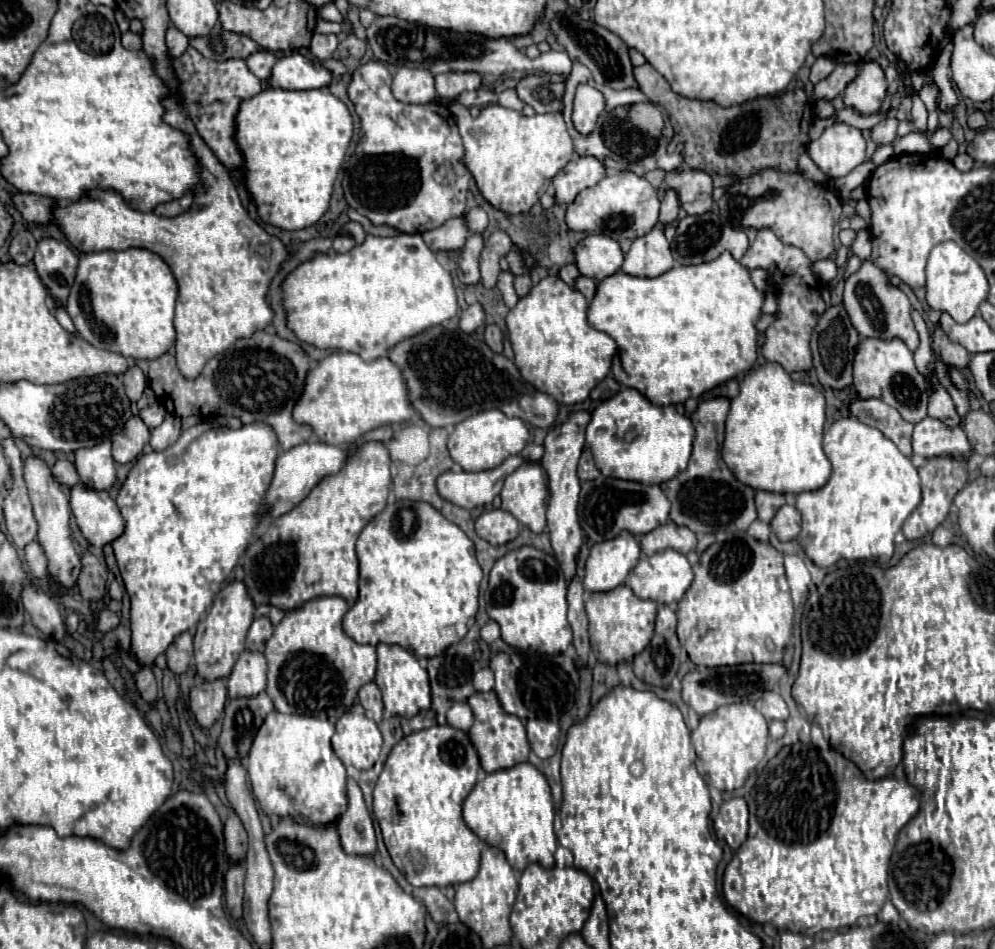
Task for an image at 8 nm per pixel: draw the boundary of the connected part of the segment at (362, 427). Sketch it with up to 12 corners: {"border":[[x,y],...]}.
{"border":[[335,352],[307,372],[293,420],[331,446],[403,422],[389,358]]}

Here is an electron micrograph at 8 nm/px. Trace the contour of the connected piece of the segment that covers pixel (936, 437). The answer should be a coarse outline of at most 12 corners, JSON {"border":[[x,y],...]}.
{"border":[[925,418],[915,424],[913,452],[965,456],[973,448],[959,426]]}

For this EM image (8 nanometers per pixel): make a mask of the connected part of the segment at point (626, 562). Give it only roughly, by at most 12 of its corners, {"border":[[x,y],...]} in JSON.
{"border":[[623,530],[593,544],[583,586],[605,592],[625,582],[641,556]]}

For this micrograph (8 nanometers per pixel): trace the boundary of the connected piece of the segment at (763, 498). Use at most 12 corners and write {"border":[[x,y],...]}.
{"border":[[759,490],[759,520],[771,522],[785,494]]}

